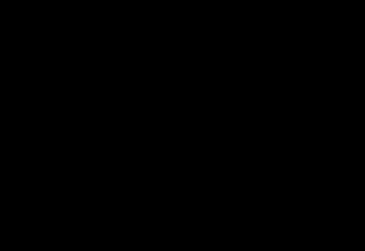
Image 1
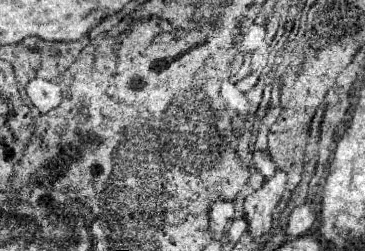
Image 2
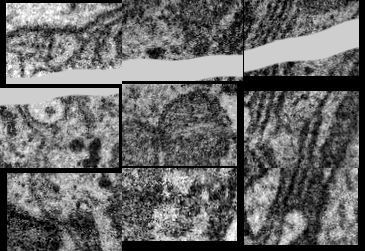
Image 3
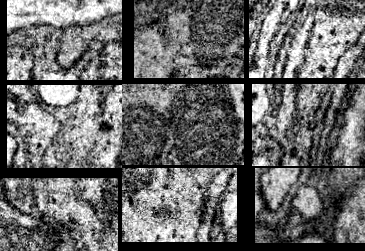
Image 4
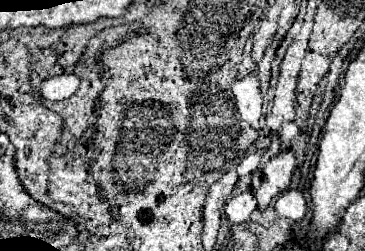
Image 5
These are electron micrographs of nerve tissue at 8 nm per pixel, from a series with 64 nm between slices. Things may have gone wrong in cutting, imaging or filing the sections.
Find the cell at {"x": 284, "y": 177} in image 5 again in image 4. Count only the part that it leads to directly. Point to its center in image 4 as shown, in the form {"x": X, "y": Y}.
{"x": 277, "y": 182}

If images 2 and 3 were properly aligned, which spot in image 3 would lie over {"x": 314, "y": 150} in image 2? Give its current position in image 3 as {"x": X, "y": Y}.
{"x": 309, "y": 165}

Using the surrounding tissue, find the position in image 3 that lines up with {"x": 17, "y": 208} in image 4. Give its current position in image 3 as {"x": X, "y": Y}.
{"x": 29, "y": 207}

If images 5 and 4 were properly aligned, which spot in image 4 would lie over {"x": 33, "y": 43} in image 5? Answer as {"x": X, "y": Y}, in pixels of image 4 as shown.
{"x": 40, "y": 39}

